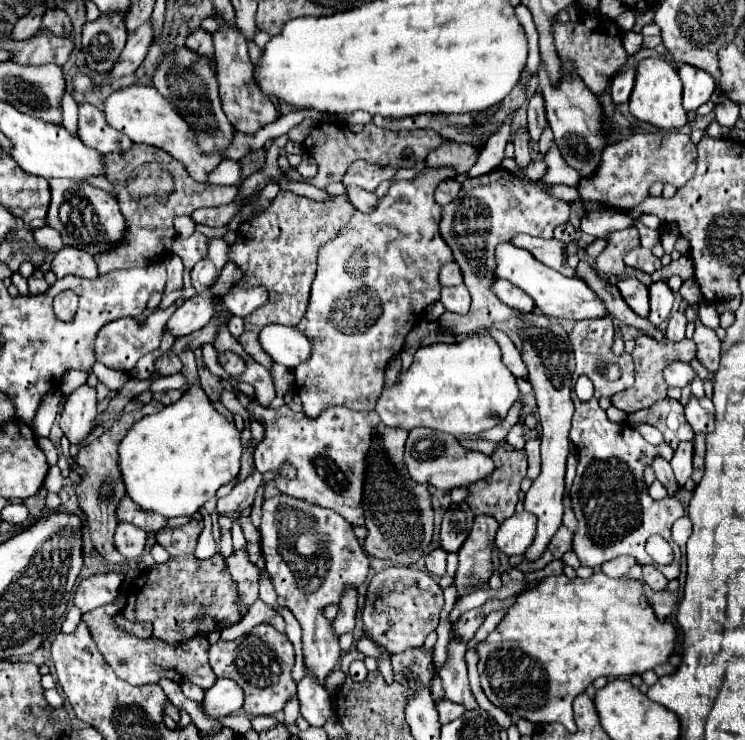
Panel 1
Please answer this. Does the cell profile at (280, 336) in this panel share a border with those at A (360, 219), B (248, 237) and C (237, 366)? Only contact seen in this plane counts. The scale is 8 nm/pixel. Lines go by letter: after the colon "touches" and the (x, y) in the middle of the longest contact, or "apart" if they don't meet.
A: touches (309, 354)
B: touches (259, 332)
C: apart

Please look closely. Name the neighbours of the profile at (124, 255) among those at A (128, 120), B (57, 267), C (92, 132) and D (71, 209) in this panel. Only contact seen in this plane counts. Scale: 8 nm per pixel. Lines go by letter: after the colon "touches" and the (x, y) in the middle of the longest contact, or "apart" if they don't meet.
A: touches (174, 158)
B: touches (96, 265)
C: touches (119, 151)
D: touches (124, 222)

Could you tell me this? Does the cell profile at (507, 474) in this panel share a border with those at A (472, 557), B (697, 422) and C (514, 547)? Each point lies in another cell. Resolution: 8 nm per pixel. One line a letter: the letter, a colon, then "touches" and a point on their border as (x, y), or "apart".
A: touches (490, 516)
B: apart
C: touches (507, 518)

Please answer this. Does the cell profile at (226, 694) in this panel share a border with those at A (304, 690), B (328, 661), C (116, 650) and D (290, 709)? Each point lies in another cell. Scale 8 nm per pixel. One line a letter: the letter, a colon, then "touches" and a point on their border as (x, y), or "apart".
A: apart
B: apart
C: touches (212, 685)
D: apart

